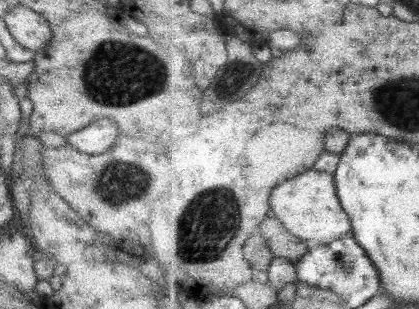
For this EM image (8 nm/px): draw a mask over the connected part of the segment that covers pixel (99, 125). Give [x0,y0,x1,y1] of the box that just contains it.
[65,118,119,155]

